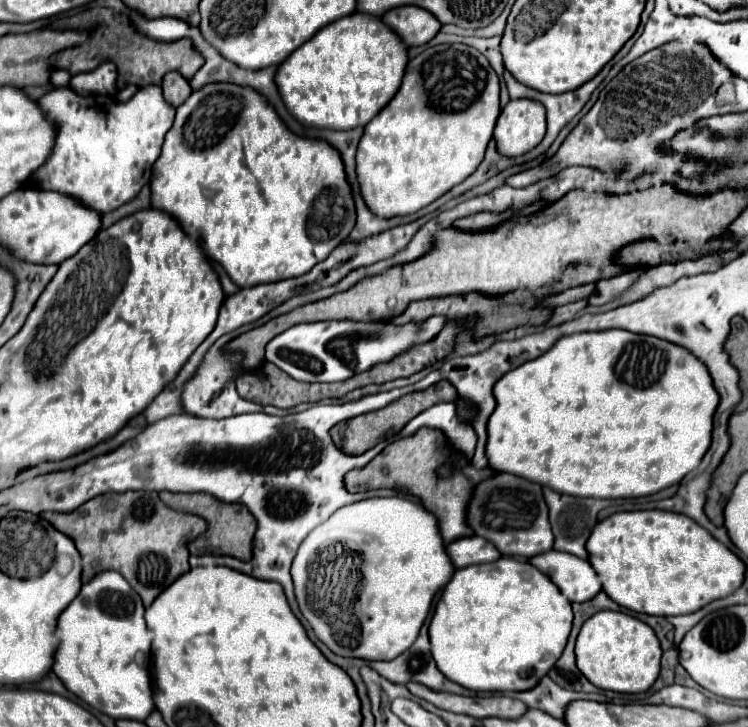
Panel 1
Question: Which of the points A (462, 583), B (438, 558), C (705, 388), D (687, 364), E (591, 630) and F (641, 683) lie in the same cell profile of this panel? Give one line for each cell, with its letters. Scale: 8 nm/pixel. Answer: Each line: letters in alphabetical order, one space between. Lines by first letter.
A
B
C D
E F

